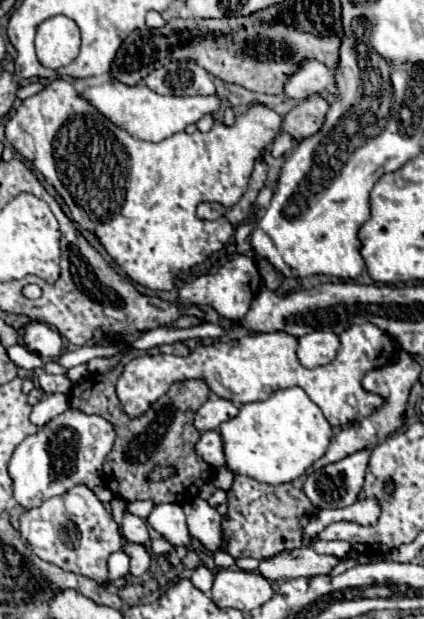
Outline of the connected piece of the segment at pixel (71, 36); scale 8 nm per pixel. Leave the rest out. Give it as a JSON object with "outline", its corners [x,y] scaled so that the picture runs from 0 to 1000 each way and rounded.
{"outline":[[[160,27],[108,31],[85,53],[85,89],[99,105],[160,105],[189,79],[189,50]]]}

